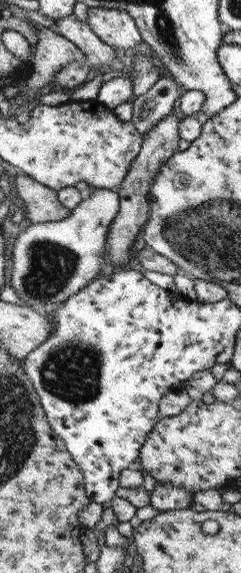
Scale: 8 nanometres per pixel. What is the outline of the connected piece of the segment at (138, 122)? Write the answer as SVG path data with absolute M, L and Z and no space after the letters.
M164 75L145 94L134 100L130 122L133 122L141 138L153 130L163 116L173 112L173 104L179 100L177 96L185 90L181 83L175 81L175 77Z

